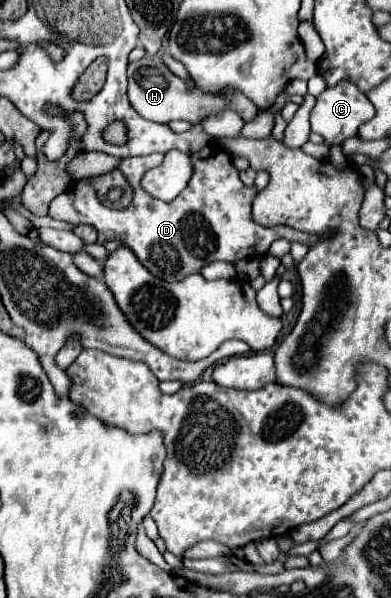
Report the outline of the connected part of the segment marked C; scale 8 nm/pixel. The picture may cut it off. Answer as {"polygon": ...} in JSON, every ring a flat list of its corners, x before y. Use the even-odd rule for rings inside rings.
{"polygon":[[346,79,344,83,338,83,336,87,324,89,316,97,316,105,310,113,310,125,312,125,312,131,322,135,328,145,340,145,344,139,354,137,358,133,360,125,364,125,368,119,372,119,372,115,374,115,374,107,368,101,368,97,354,83,348,83,348,79]]}

